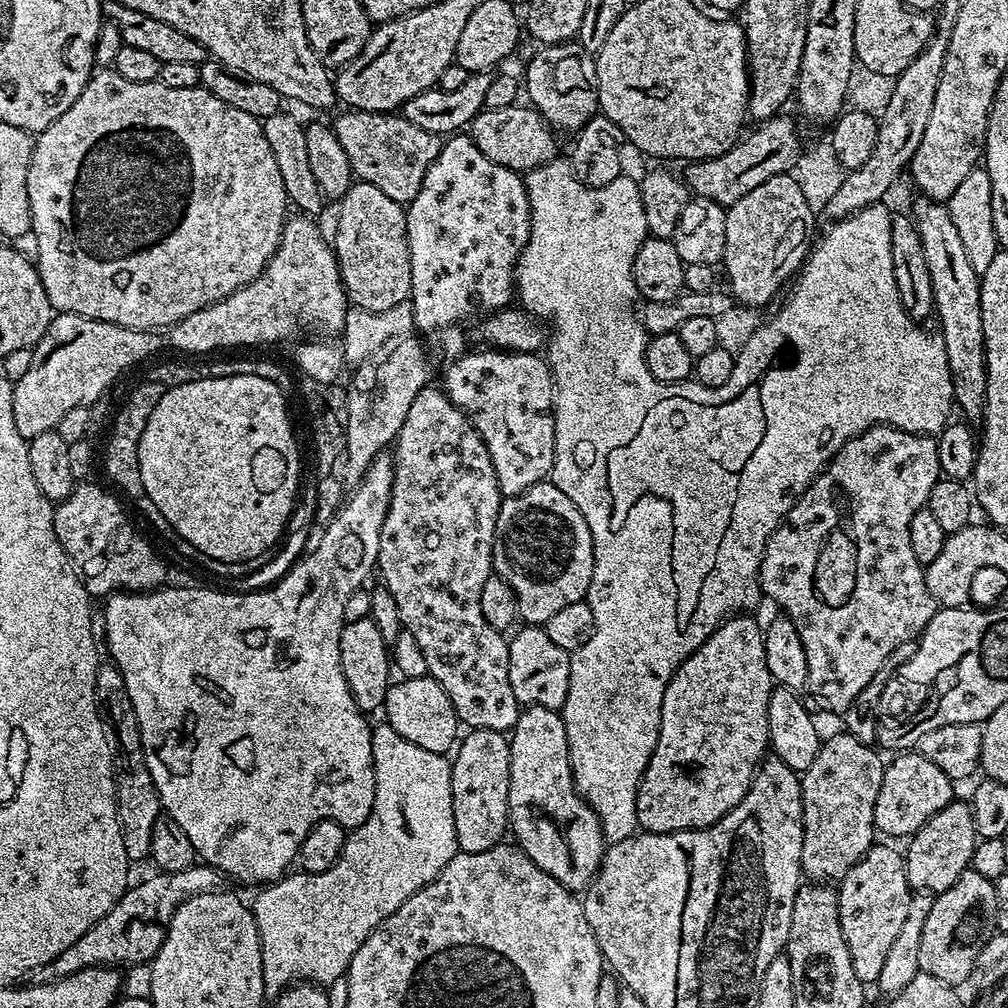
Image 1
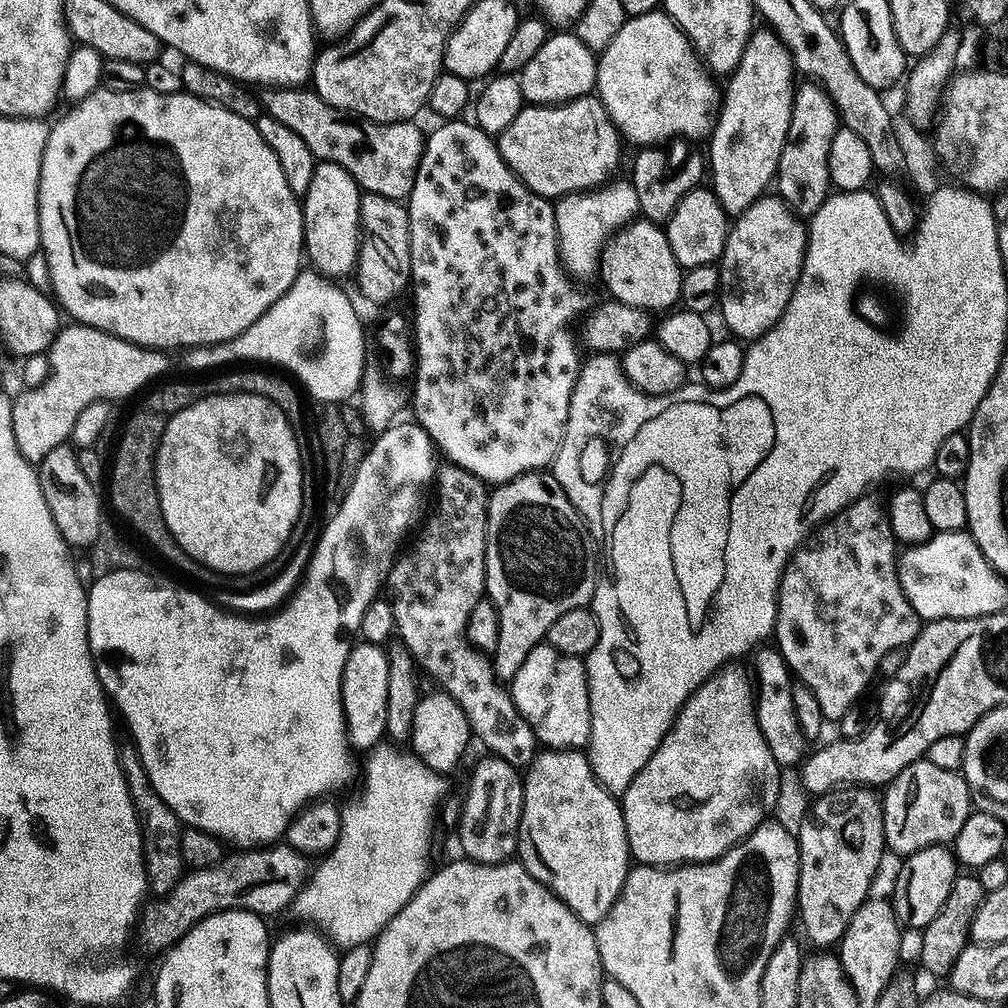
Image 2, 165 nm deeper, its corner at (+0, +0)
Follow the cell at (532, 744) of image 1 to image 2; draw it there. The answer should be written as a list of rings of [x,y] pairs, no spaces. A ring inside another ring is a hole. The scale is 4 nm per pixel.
[[[545,747],[537,751],[532,758],[532,763],[528,765],[522,776],[524,782],[524,801],[522,802],[522,814],[520,815],[520,831],[518,833],[518,860],[524,865],[524,868],[538,882],[544,885],[554,893],[568,909],[575,914],[583,924],[589,926],[599,925],[604,919],[604,915],[610,910],[610,906],[620,897],[620,891],[624,885],[624,879],[628,876],[630,867],[630,853],[628,850],[628,835],[624,825],[624,810],[621,801],[613,793],[608,792],[597,780],[592,767],[588,761],[587,755],[583,751],[574,748],[552,748]]]

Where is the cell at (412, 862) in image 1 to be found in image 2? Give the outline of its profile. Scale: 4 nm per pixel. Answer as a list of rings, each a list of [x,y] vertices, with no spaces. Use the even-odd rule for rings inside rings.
[[[381,742],[367,753],[368,765],[364,768],[364,794],[360,798],[360,805],[357,808],[350,809],[349,812],[345,811],[343,813],[340,822],[340,837],[334,846],[334,850],[317,863],[320,864],[317,868],[315,865],[311,869],[310,875],[304,881],[304,887],[293,898],[290,905],[290,912],[293,912],[304,923],[301,925],[311,926],[319,935],[325,937],[329,944],[340,950],[347,950],[359,944],[368,944],[375,941],[380,931],[394,918],[394,914],[398,914],[398,910],[402,910],[402,906],[406,906],[406,902],[410,902],[410,898],[420,889],[421,884],[430,875],[428,859],[432,856],[432,823],[436,820],[436,807],[439,806],[440,799],[444,796],[445,777],[422,763],[411,751],[405,750],[403,752],[400,748],[403,747],[392,742]]]

